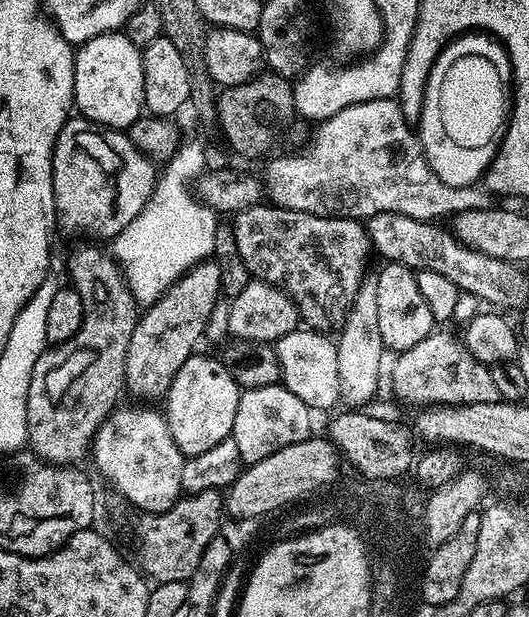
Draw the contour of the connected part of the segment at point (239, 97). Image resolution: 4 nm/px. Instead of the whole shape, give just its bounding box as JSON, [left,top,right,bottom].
[216,73,295,159]

